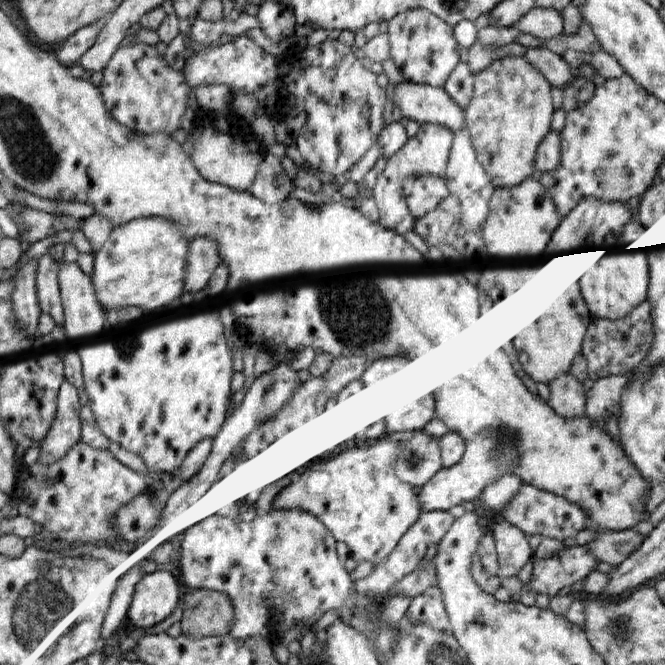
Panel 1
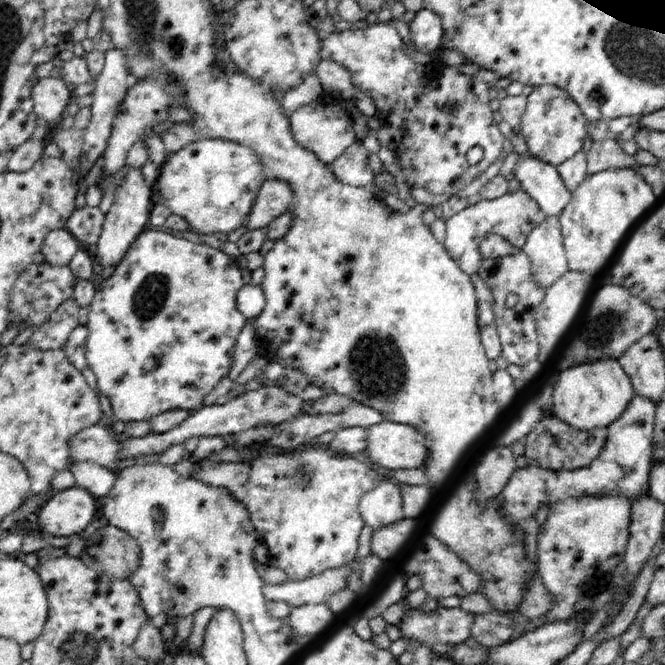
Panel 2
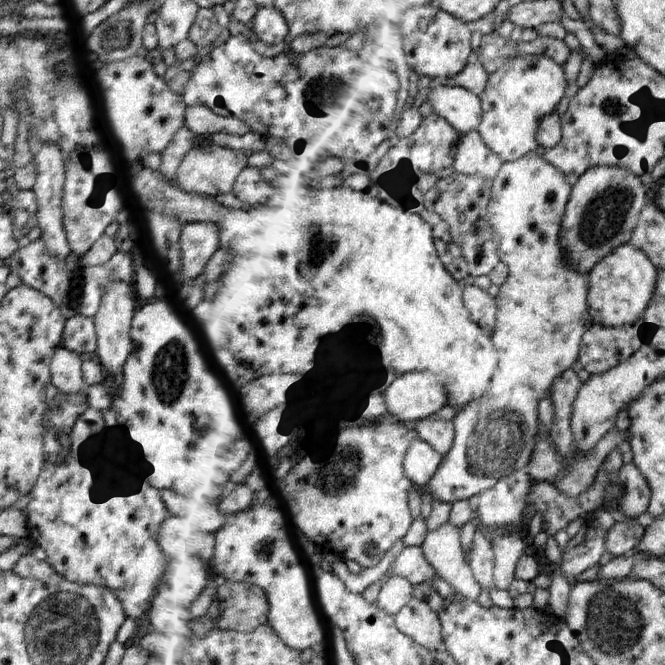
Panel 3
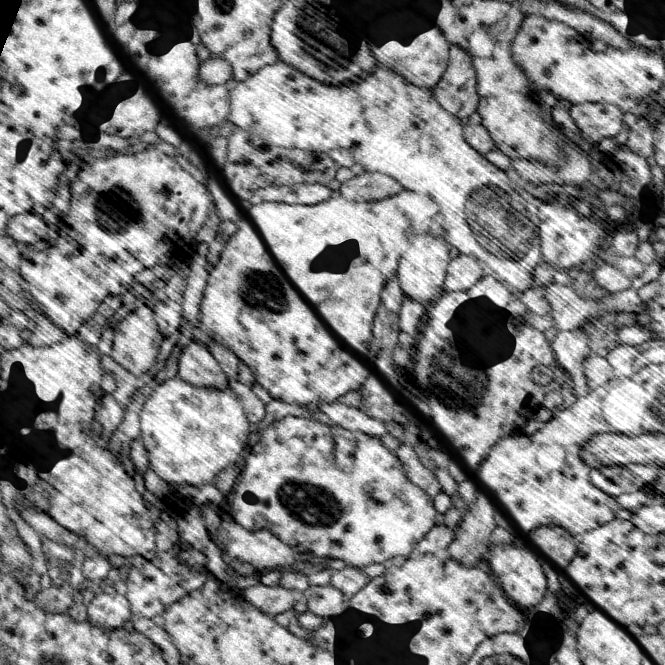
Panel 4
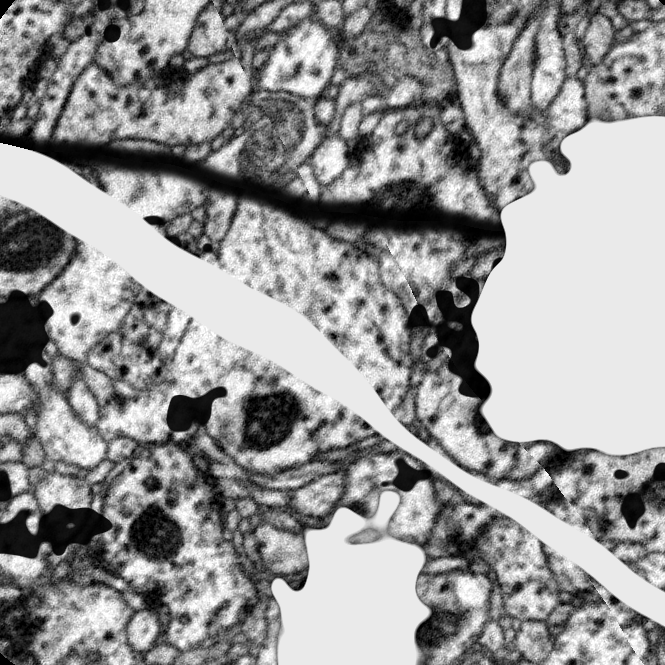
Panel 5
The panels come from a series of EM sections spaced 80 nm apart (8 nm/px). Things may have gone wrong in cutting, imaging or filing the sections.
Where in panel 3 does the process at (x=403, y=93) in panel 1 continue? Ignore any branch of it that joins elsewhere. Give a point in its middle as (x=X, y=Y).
(x=461, y=108)

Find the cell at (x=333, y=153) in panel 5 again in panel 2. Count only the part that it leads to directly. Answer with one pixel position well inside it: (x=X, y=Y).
(x=381, y=509)

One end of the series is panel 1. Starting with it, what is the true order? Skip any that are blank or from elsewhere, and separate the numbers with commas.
1, 2, 3, 4, 5

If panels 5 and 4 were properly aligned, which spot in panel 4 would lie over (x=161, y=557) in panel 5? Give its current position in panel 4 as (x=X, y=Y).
(x=100, y=217)

